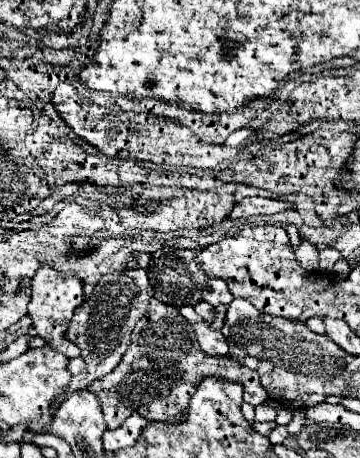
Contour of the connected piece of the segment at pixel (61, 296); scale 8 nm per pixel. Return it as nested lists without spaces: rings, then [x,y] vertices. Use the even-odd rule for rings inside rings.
[[[42,264],[36,270],[36,276],[32,278],[32,298],[28,304],[28,314],[32,318],[32,326],[36,328],[36,334],[46,340],[48,346],[52,346],[58,352],[64,352],[69,358],[80,356],[80,348],[66,338],[68,324],[72,320],[72,314],[80,302],[84,302],[84,282],[78,276],[64,276],[56,272],[52,266]]]

